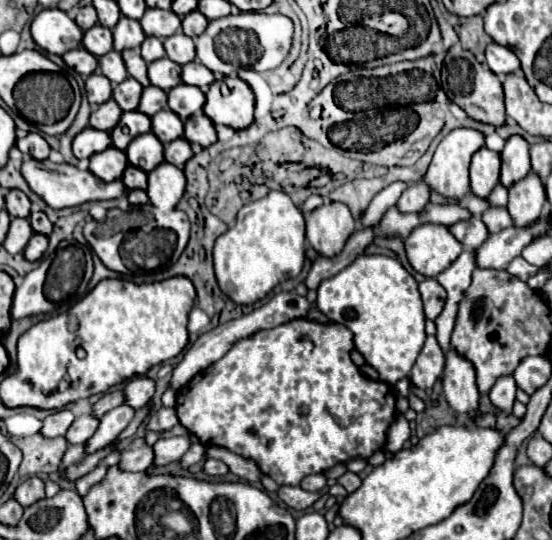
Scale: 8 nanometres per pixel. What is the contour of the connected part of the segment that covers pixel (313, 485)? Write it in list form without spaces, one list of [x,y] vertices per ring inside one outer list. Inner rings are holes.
[[[313,474],[313,476],[305,476],[305,480],[301,482],[301,488],[305,488],[307,492],[319,492],[325,484],[327,484],[327,478],[323,474]]]

